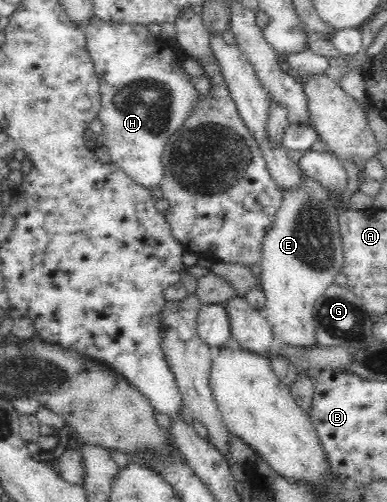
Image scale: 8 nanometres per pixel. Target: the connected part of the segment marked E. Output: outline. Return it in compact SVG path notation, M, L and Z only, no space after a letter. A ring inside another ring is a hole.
M301 170L301 181L293 189L281 188L281 207L273 215L273 223L263 235L261 241L261 257L259 257L260 277L259 286L265 293L266 305L261 309L266 321L273 328L274 340L280 345L297 348L311 348L316 345L316 327L314 326L316 301L323 297L334 279L342 273L344 266L344 247L340 225L338 224L338 210L330 200L329 192L312 177Z

